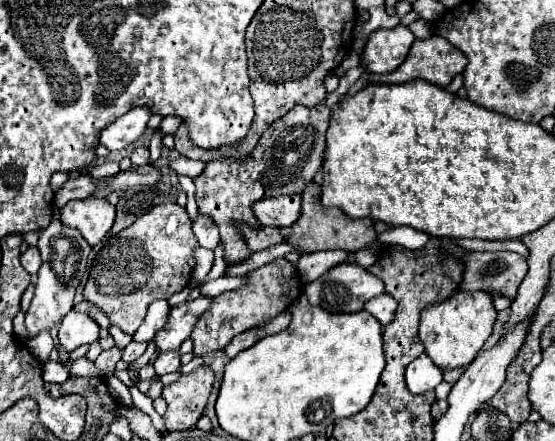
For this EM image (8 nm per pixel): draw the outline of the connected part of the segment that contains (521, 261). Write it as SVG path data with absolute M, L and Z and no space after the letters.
M475 253L465 257L465 275L459 289L465 291L499 291L501 295L515 299L517 289L527 275L527 261L517 253Z

